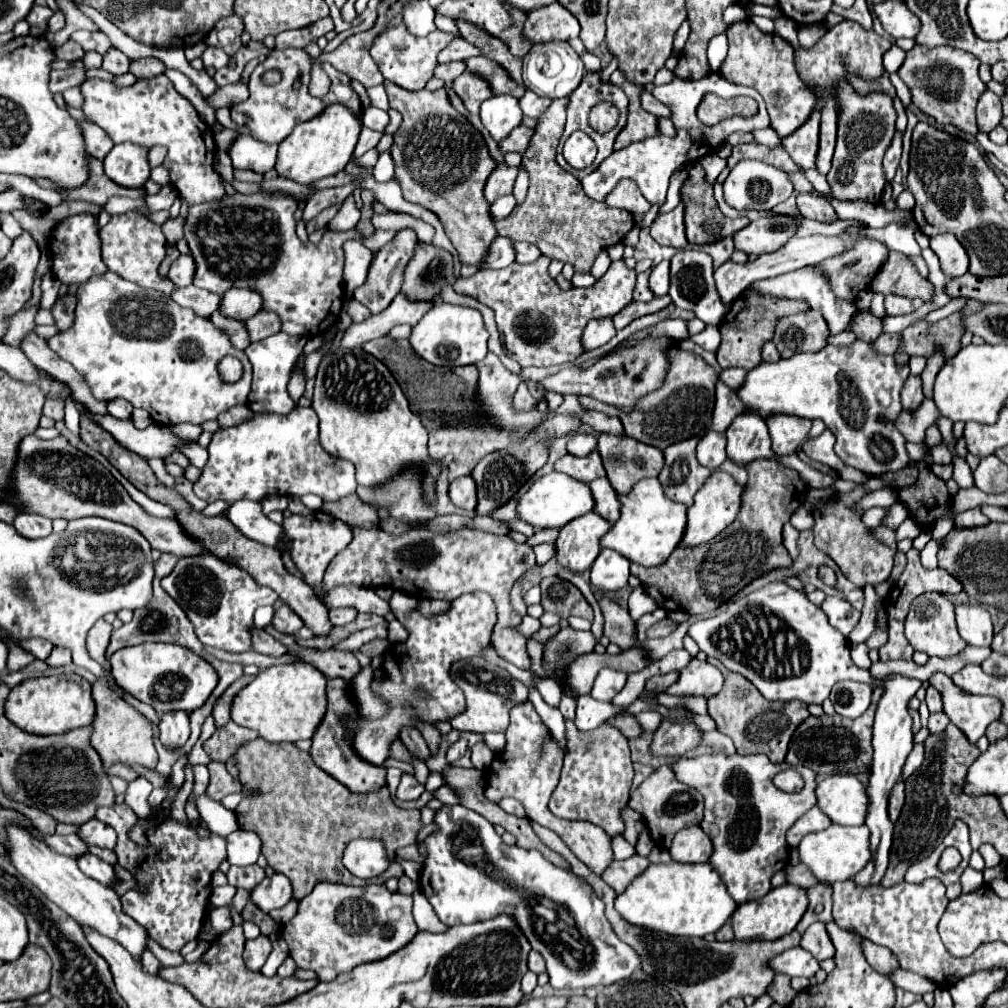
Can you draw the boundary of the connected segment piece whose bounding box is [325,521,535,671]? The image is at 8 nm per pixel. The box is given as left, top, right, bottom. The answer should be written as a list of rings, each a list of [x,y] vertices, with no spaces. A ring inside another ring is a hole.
[[[413,521],[409,523],[409,531],[403,535],[391,535],[379,527],[365,529],[365,527],[351,527],[353,531],[353,541],[345,551],[341,551],[335,559],[333,565],[327,567],[325,573],[325,587],[335,587],[335,585],[361,585],[361,587],[391,587],[397,591],[403,591],[407,595],[413,595],[417,599],[443,599],[443,601],[453,601],[463,593],[469,591],[487,591],[493,595],[497,603],[497,623],[492,634],[492,643],[499,656],[505,657],[509,663],[513,663],[519,669],[531,669],[531,657],[527,655],[525,643],[527,639],[517,631],[521,625],[521,615],[511,607],[509,593],[515,585],[515,581],[535,567],[535,553],[527,543],[515,543],[507,535],[493,535],[487,531],[463,527],[459,531],[451,533],[437,533],[427,527],[427,521]]]

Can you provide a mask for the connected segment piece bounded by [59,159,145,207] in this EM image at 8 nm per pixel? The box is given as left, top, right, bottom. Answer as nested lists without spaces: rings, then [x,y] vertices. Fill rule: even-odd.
[[[91,159],[89,161],[89,169],[91,169],[91,175],[89,175],[89,183],[85,183],[85,187],[77,189],[77,191],[59,191],[63,197],[71,197],[71,199],[85,199],[85,201],[91,201],[91,203],[97,203],[97,205],[105,205],[111,197],[119,195],[119,197],[145,197],[145,191],[139,187],[139,189],[127,189],[127,187],[121,187],[117,183],[113,183],[105,171],[103,171],[103,163],[99,159]]]

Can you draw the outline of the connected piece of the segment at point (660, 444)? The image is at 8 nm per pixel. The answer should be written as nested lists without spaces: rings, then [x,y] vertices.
[[[669,347],[669,369],[665,373],[663,385],[647,395],[643,395],[631,413],[623,413],[621,409],[601,403],[593,397],[581,397],[583,409],[603,411],[607,415],[623,419],[623,429],[627,437],[633,437],[641,443],[649,443],[657,449],[667,449],[673,443],[679,443],[683,439],[689,439],[697,435],[701,429],[709,427],[709,421],[713,417],[713,405],[715,405],[715,383],[719,379],[719,373],[703,361],[703,357],[683,351],[679,347]]]

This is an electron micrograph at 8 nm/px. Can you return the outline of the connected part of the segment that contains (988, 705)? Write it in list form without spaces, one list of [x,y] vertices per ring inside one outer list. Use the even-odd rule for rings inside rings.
[[[933,675],[929,683],[943,697],[943,711],[949,719],[961,727],[971,743],[977,743],[991,721],[1001,717],[1001,699],[993,695],[973,695],[959,689],[947,675]]]

